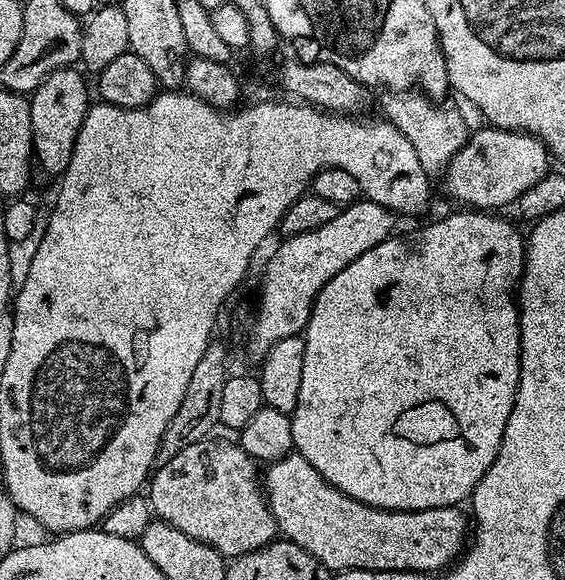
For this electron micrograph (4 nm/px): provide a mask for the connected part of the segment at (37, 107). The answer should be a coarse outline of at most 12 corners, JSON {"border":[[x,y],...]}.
{"border":[[78,68],[29,95],[36,166],[66,173],[92,90]]}

